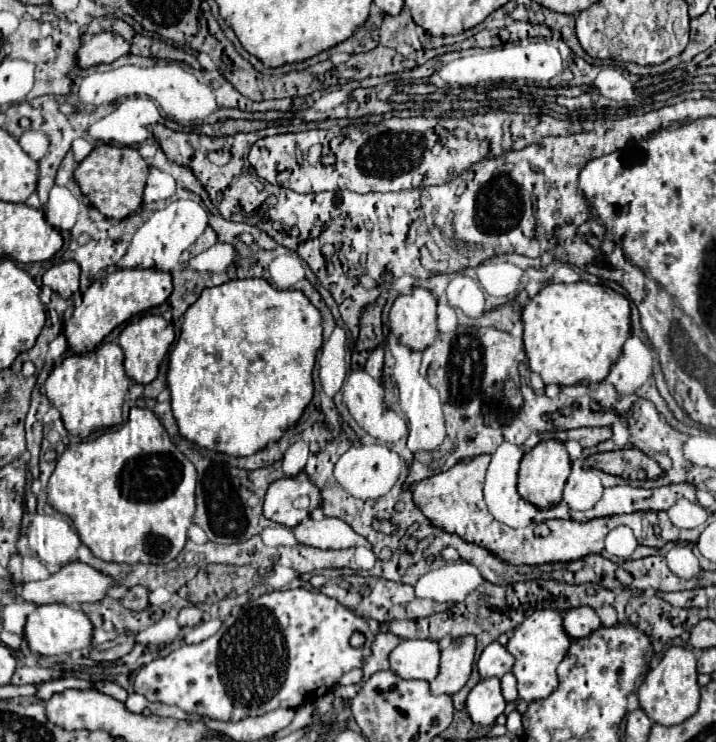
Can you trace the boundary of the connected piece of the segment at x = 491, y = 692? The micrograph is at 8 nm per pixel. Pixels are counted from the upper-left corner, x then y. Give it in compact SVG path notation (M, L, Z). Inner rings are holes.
M482 678L468 694L466 710L472 722L482 726L492 726L496 718L504 712L506 700L502 696L500 678Z

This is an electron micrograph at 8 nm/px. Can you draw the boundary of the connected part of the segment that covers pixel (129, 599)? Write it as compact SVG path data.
M134 586L128 590L128 594L122 598L122 604L128 608L128 610L146 610L148 608L148 588L144 586Z

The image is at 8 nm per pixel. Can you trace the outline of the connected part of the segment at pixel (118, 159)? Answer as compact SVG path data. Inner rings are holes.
M100 144L88 154L88 158L78 164L74 178L80 184L82 194L90 200L90 204L94 204L106 218L122 220L134 214L142 202L144 184L148 178L148 164L132 146Z

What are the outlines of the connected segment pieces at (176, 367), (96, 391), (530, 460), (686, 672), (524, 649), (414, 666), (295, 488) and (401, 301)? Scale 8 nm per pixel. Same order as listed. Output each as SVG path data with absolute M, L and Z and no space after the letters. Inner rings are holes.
M264 278L230 280L216 288L204 288L200 298L186 310L186 314L182 316L180 322L182 322L180 338L170 352L170 364L168 364L168 390L172 396L172 412L178 422L180 434L190 442L196 442L214 452L224 452L228 456L250 456L250 454L262 450L268 442L280 440L282 434L286 432L286 428L292 426L302 416L304 408L312 400L312 392L314 392L312 370L314 370L314 362L316 362L316 352L322 346L322 318L320 318L318 308L314 308L312 302L300 290L276 290Z
M104 342L90 354L72 354L64 358L64 362L50 372L44 384L46 396L62 414L64 426L70 434L88 436L94 430L122 424L122 404L132 384L124 372L122 360L122 348L114 342Z
M542 440L530 452L526 452L520 462L518 494L538 508L554 506L562 500L562 490L568 474L570 474L570 458L564 444L558 440Z
M670 646L662 656L660 664L650 668L642 686L638 688L640 708L652 718L652 722L662 726L674 726L696 714L700 704L700 686L698 686L698 672L696 672L696 656L692 648L684 646Z
M554 608L536 610L514 630L506 650L516 658L512 672L518 678L518 698L534 702L548 698L556 690L556 668L564 660L570 642L572 638L566 634L562 626L562 612Z
M402 640L390 654L392 672L400 678L432 682L440 670L440 648L434 640Z
M280 478L272 482L268 488L266 500L264 500L264 516L272 522L284 524L284 526L296 526L300 524L308 512L320 506L320 490L312 480L298 480L298 478ZM298 496L310 496L310 510L298 510L294 508L294 498Z
M416 286L410 294L400 294L388 318L394 336L412 350L424 350L436 340L436 298L426 288Z

